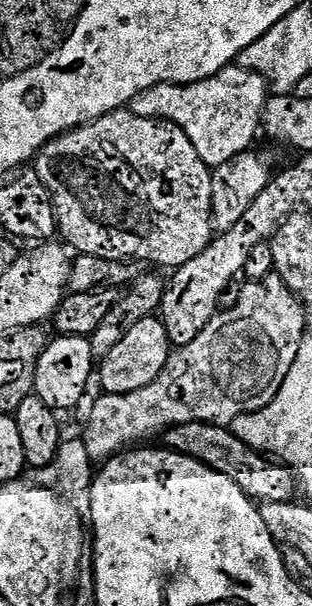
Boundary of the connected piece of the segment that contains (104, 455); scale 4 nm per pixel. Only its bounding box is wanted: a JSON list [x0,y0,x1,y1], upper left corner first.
[83,307,291,463]

